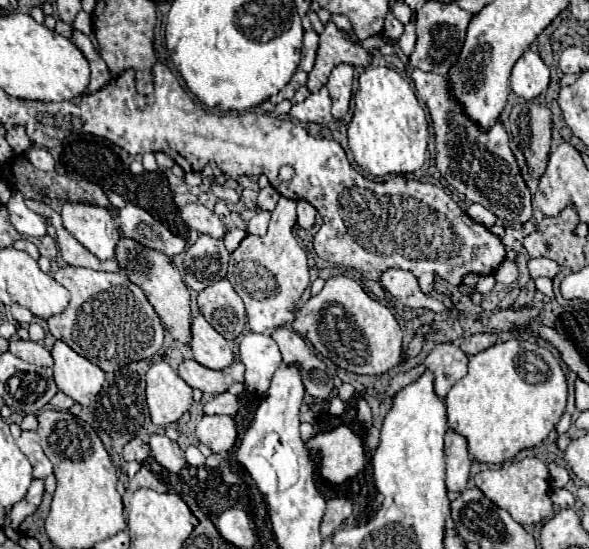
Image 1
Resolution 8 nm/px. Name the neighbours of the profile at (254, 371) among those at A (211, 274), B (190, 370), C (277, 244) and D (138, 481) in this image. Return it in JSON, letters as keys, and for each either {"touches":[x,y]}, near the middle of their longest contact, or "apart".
{"A":"apart","B":{"touches":[244,369]},"C":{"touches":[259,333]},"D":"apart"}

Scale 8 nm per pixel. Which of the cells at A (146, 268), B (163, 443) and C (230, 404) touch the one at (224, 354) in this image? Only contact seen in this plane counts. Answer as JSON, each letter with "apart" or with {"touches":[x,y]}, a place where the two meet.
{"A":{"touches":[190,331]},"B":"apart","C":"apart"}

